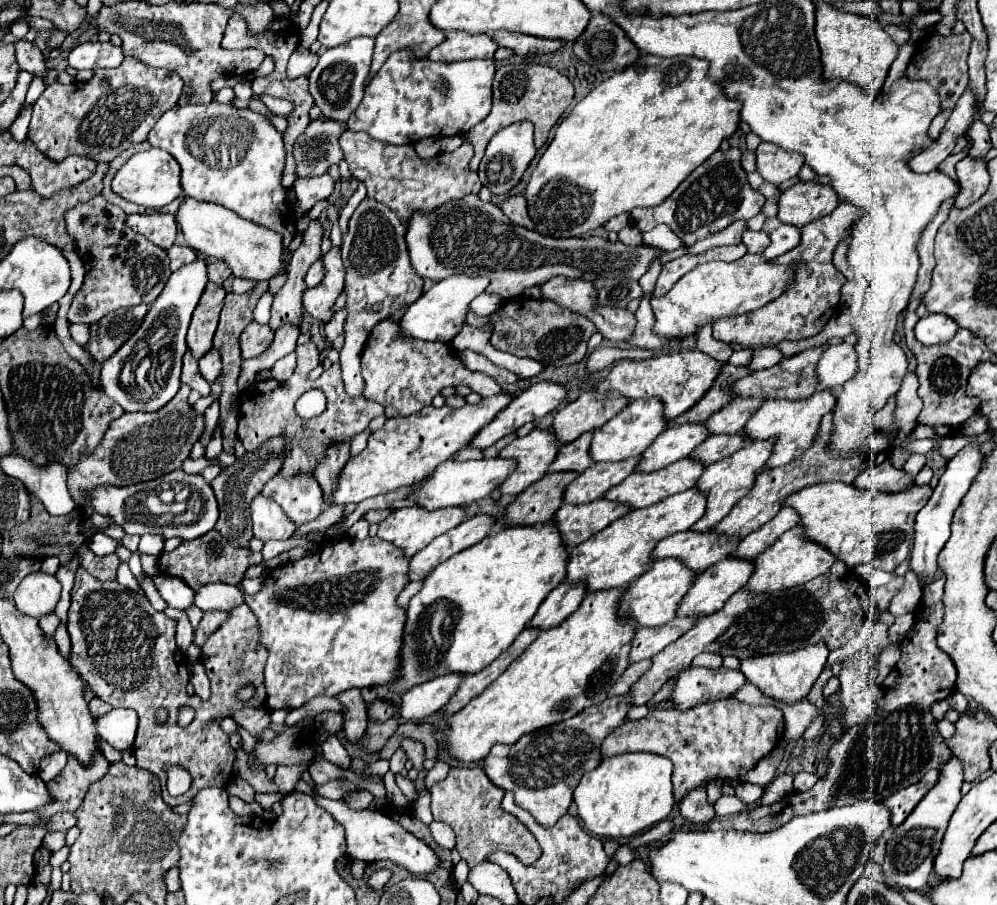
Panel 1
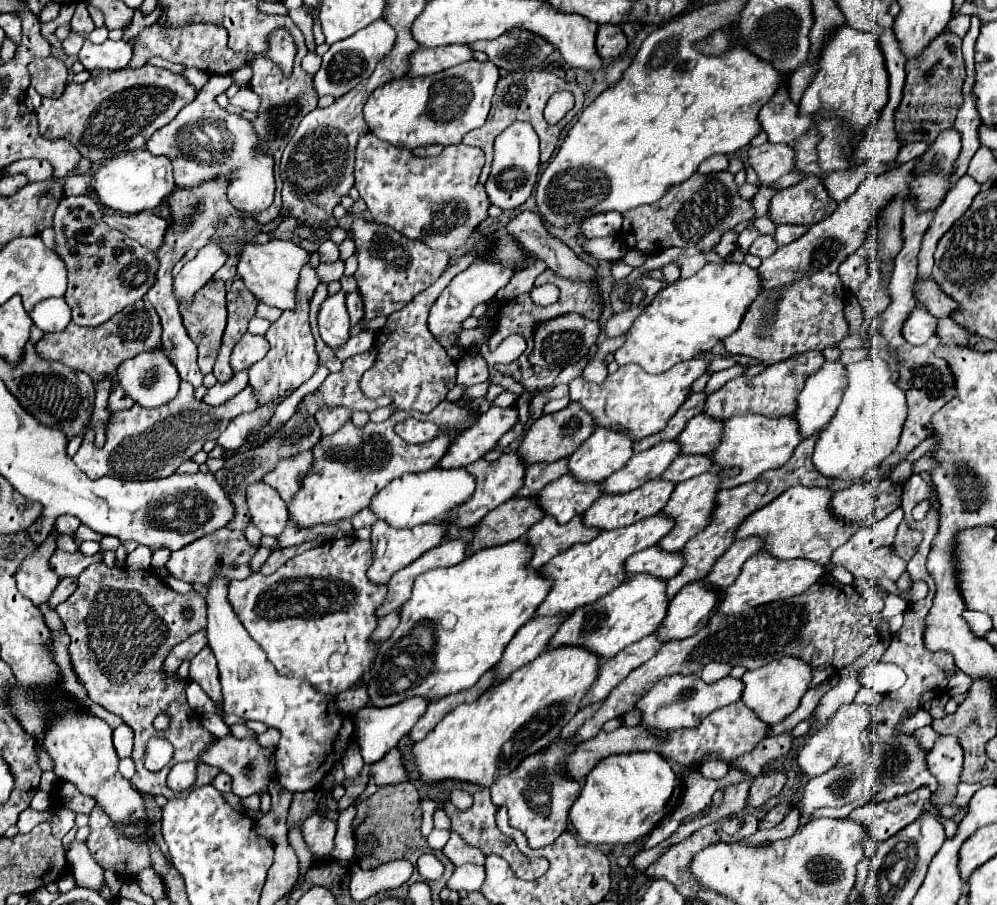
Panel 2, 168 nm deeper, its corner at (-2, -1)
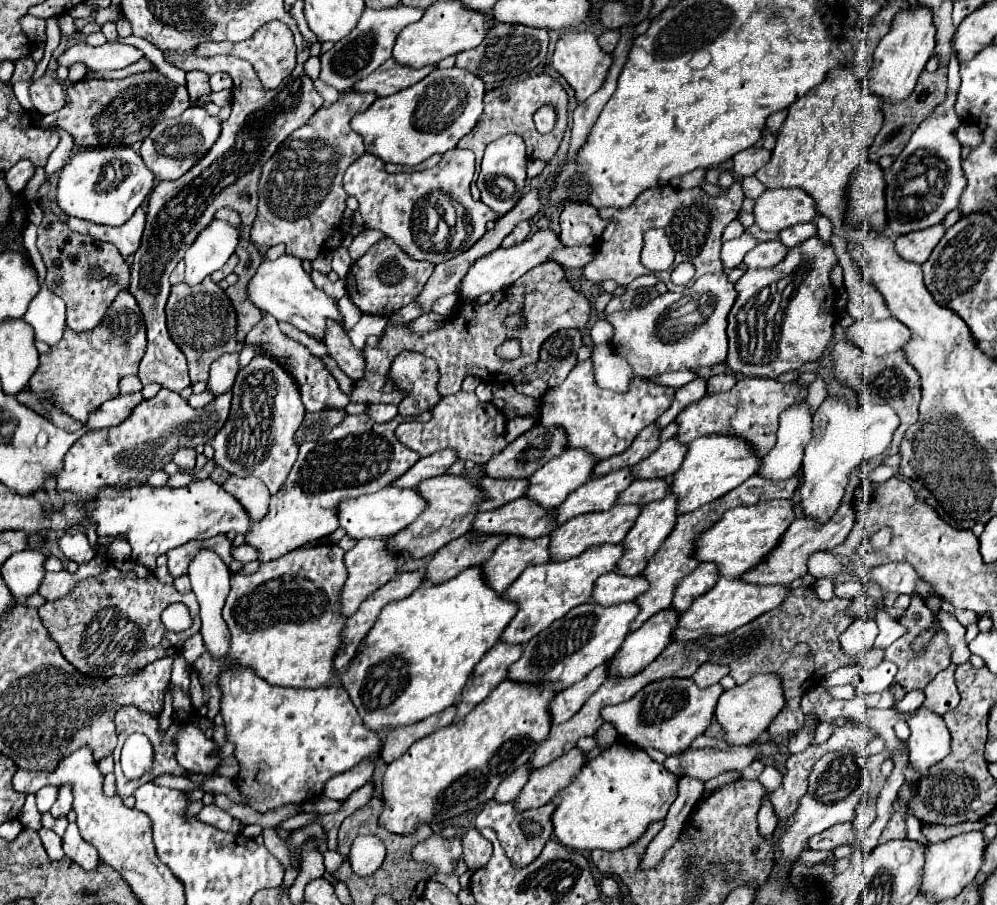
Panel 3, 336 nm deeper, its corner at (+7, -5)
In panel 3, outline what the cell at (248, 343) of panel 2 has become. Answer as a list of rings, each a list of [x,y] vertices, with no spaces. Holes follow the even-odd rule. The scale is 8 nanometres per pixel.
[[[226,353],[220,359],[216,359],[210,367],[210,379],[206,381],[206,389],[218,397],[232,389],[236,373],[238,373],[238,353]]]

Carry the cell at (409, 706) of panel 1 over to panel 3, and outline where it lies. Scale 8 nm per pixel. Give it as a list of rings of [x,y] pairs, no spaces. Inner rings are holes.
[[[362,763],[354,771],[346,771],[342,775],[336,775],[334,779],[330,779],[330,783],[326,783],[322,793],[328,799],[344,803],[356,789],[360,789],[362,785],[366,785],[370,781],[372,771],[374,771],[374,763]]]

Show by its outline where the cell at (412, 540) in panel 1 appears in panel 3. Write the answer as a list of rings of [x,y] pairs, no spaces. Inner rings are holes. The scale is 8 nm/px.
[[[360,539],[346,555],[344,555],[344,563],[348,569],[348,579],[342,587],[342,599],[340,599],[340,613],[342,617],[350,617],[356,613],[356,609],[360,607],[360,603],[372,595],[376,589],[380,589],[386,581],[396,577],[396,561],[390,559],[390,555],[386,555],[386,551],[382,551],[384,539]]]

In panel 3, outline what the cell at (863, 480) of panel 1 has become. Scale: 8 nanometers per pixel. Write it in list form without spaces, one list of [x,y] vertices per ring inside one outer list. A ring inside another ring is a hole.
[[[842,503],[838,507],[834,519],[830,519],[830,523],[826,523],[824,527],[814,527],[814,523],[810,523],[806,517],[798,517],[784,531],[782,539],[766,555],[766,559],[762,563],[758,563],[754,569],[740,575],[740,579],[746,581],[746,583],[756,583],[756,585],[786,585],[786,583],[792,583],[794,579],[806,575],[806,561],[812,553],[826,551],[826,549],[832,549],[838,543],[842,543],[846,539],[846,535],[852,531],[854,523],[856,523],[856,511],[854,511],[852,503]]]

